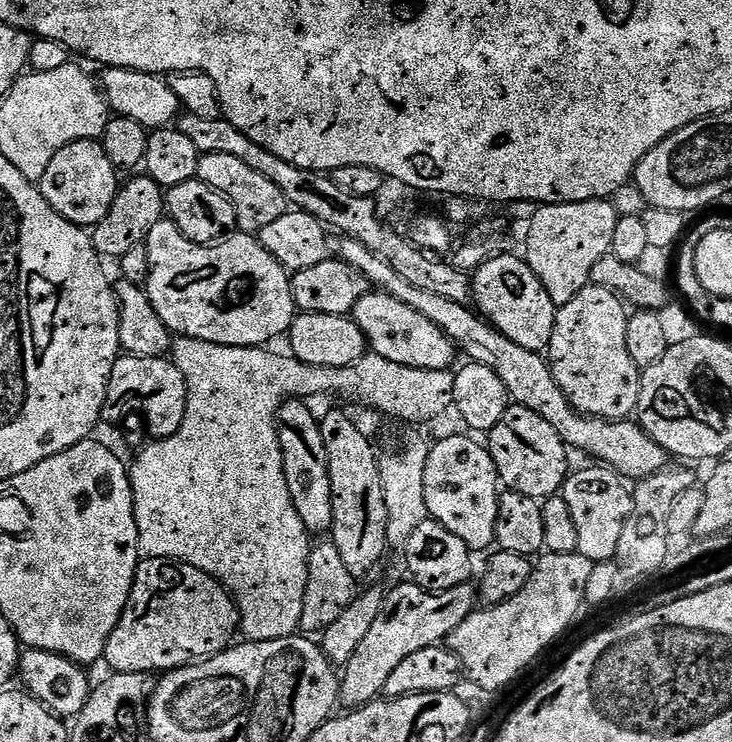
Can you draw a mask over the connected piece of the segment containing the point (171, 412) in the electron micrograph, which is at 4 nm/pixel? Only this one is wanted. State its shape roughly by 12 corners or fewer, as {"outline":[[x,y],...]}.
{"outline":[[124,354],[103,419],[144,421],[167,440],[188,391],[171,359]]}

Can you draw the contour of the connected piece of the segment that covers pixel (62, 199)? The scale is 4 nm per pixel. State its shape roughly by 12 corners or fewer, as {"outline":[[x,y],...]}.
{"outline":[[100,140],[54,154],[40,192],[91,229],[110,210],[118,169]]}

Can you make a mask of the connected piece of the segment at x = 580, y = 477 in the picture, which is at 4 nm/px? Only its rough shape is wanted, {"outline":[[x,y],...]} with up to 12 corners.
{"outline":[[607,466],[573,471],[562,495],[578,551],[615,561],[633,489]]}

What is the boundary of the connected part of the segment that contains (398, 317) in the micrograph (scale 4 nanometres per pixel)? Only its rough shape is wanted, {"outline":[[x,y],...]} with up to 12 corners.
{"outline":[[374,290],[354,319],[373,353],[449,371],[456,343],[426,314]]}

